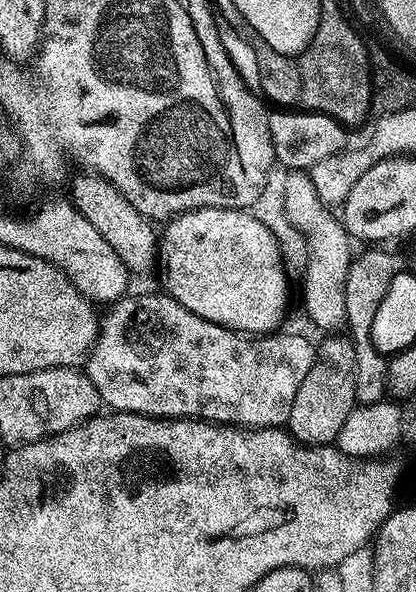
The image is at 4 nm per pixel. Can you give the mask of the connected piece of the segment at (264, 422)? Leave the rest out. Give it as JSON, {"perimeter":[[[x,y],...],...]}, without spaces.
{"perimeter":[[[168,293],[161,295],[126,294],[108,308],[106,315],[102,314],[97,328],[97,339],[93,342],[88,356],[83,364],[83,370],[89,376],[91,385],[99,389],[99,397],[106,408],[113,411],[130,411],[140,415],[156,415],[161,419],[188,419],[200,417],[210,423],[224,423],[238,427],[279,427],[284,428],[289,422],[291,405],[295,405],[295,393],[299,393],[299,385],[303,385],[303,377],[311,369],[315,358],[315,343],[305,335],[281,335],[282,333],[266,333],[256,337],[240,331],[232,331],[223,325],[215,325],[179,305]]]}

